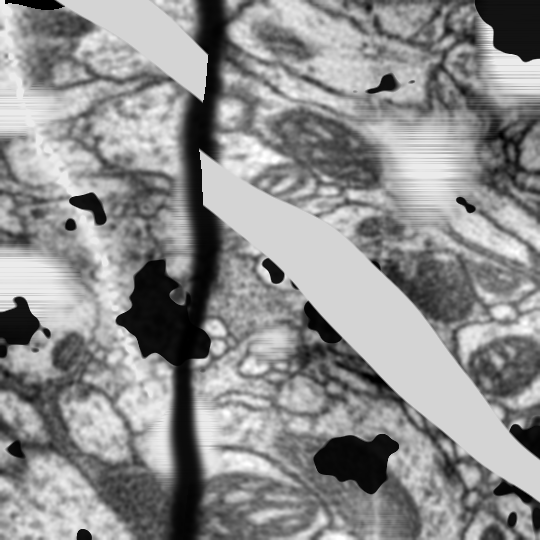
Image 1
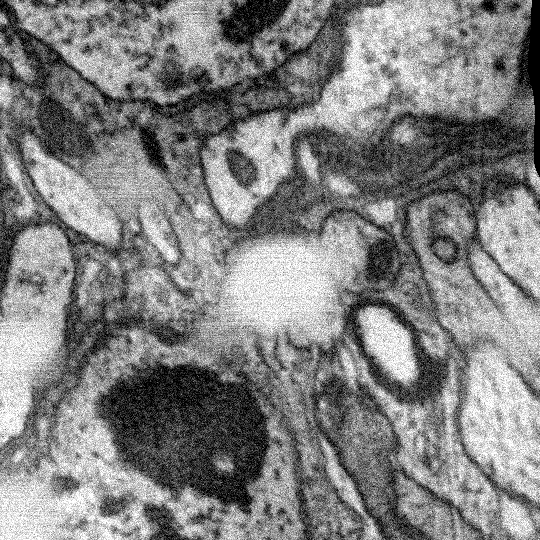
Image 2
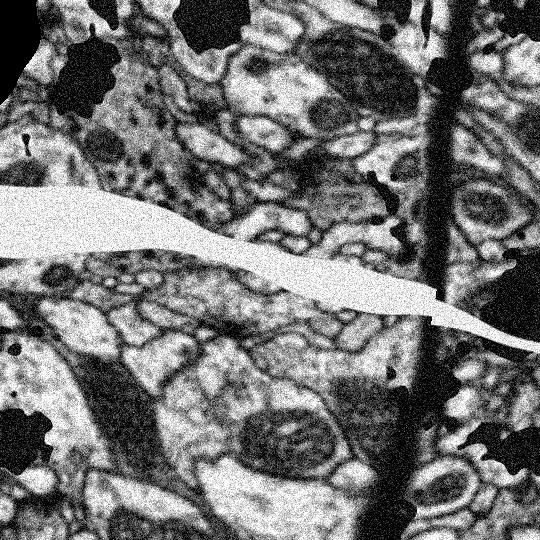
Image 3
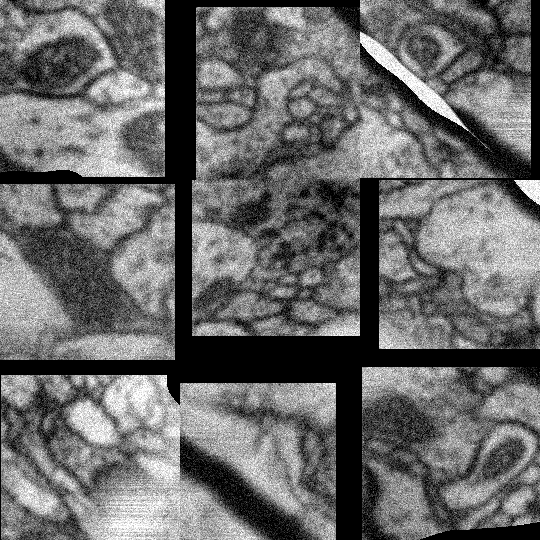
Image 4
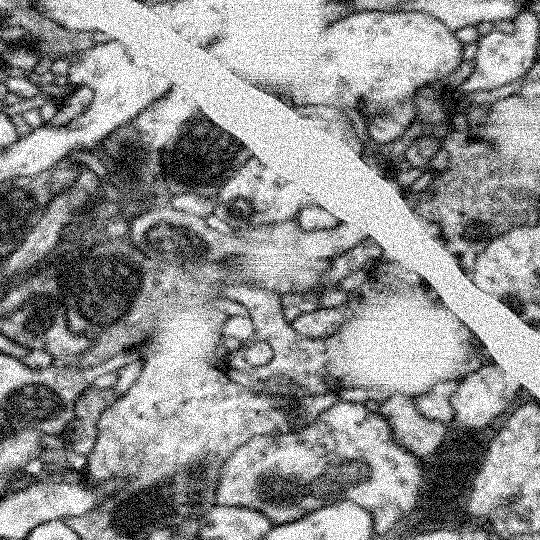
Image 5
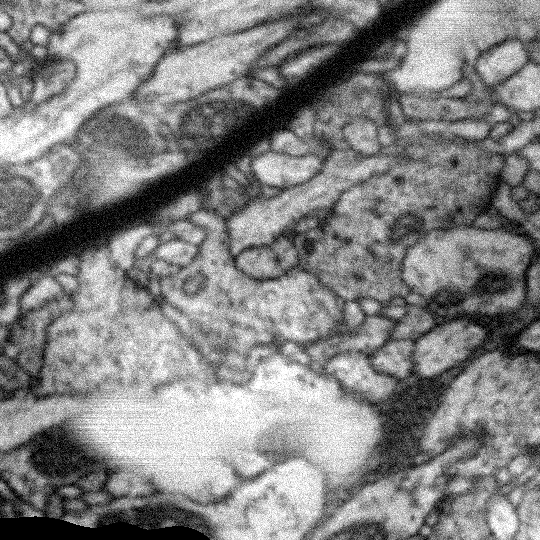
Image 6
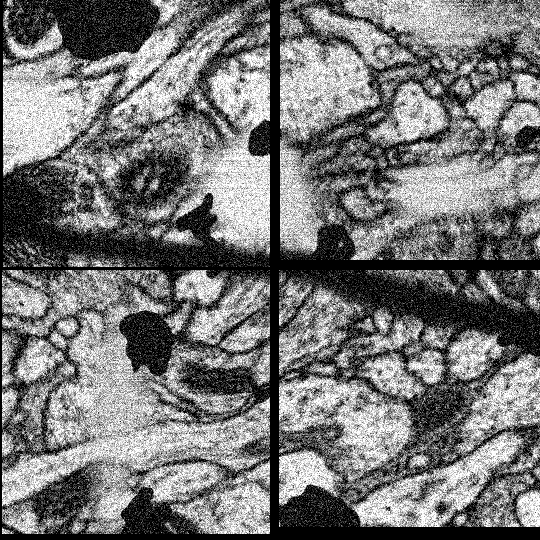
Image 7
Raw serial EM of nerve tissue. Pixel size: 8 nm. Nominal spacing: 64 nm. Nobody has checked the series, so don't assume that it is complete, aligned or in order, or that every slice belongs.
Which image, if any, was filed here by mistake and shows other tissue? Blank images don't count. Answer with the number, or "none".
2

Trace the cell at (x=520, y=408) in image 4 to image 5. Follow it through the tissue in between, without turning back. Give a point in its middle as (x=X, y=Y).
(x=18, y=514)

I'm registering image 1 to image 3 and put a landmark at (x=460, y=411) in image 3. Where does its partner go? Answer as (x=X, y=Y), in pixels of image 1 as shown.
(x=473, y=481)

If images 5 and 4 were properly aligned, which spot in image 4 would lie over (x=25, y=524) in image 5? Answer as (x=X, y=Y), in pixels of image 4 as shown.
(x=534, y=422)

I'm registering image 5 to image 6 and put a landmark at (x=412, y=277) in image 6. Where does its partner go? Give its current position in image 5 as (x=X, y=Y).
(x=482, y=283)

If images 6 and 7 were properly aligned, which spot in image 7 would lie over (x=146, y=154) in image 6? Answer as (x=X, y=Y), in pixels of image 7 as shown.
(x=61, y=208)

